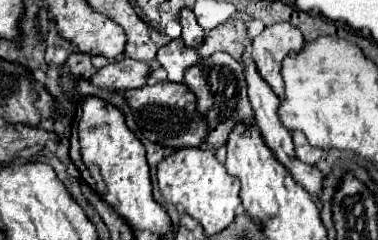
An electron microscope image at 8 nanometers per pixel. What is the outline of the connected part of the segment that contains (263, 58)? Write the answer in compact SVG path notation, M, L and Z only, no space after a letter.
M272 24L266 26L264 32L252 42L252 60L258 68L258 74L264 78L264 82L274 90L278 98L284 96L284 84L282 84L282 60L288 58L292 52L300 52L304 48L304 36L302 32L288 24Z

